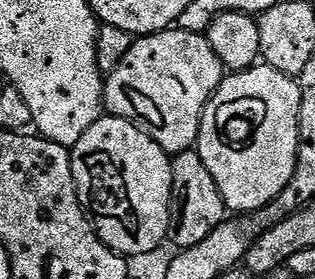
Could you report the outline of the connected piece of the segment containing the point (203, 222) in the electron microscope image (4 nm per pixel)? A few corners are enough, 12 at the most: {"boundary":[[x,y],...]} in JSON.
{"boundary":[[197,150],[177,153],[168,240],[204,242],[228,209]]}

